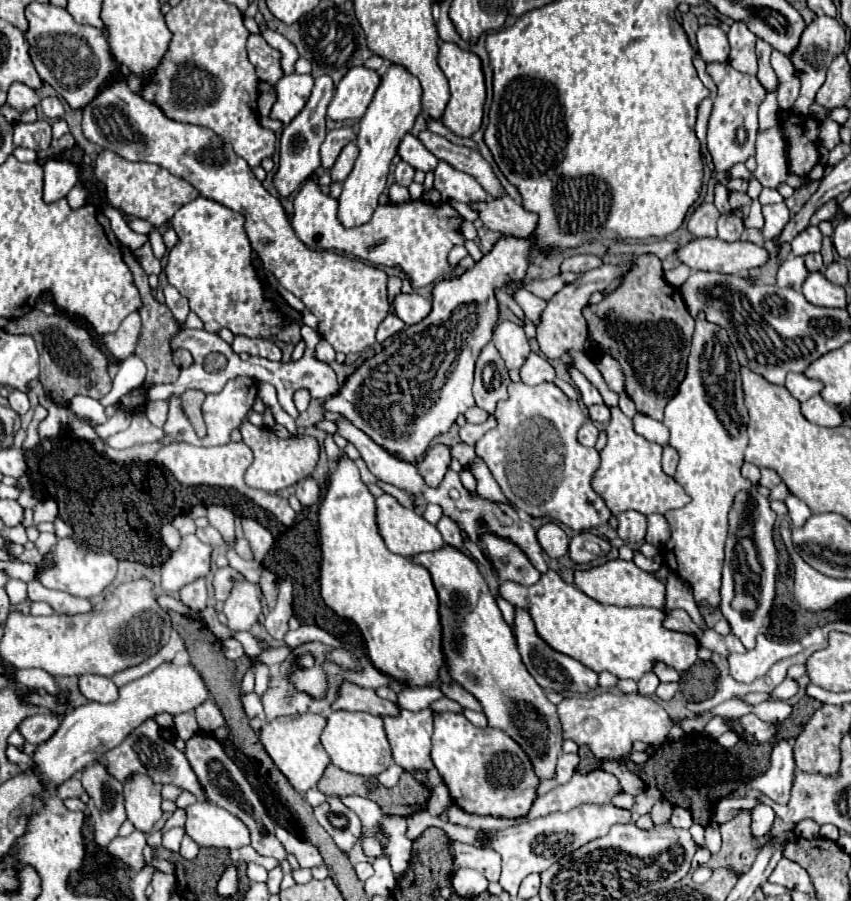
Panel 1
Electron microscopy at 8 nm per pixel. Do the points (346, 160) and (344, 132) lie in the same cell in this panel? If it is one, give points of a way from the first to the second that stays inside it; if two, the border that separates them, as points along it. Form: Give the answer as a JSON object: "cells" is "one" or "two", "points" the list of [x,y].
{"cells":"two","points":[[330,170],[333,168],[343,147],[347,143],[356,142]]}

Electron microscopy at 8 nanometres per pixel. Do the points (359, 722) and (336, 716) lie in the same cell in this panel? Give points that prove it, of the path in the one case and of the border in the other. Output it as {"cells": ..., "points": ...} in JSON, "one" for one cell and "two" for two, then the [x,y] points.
{"cells":"one","points":[[346,729]]}

